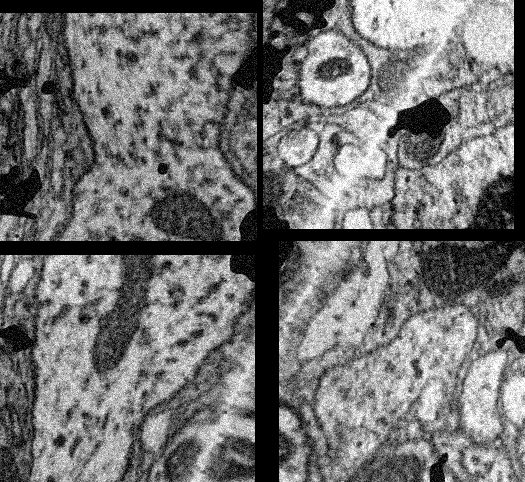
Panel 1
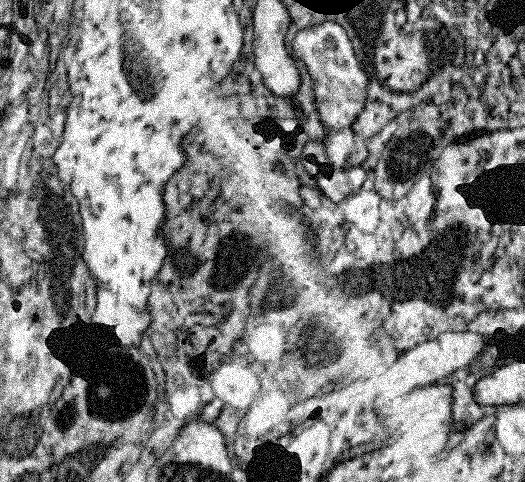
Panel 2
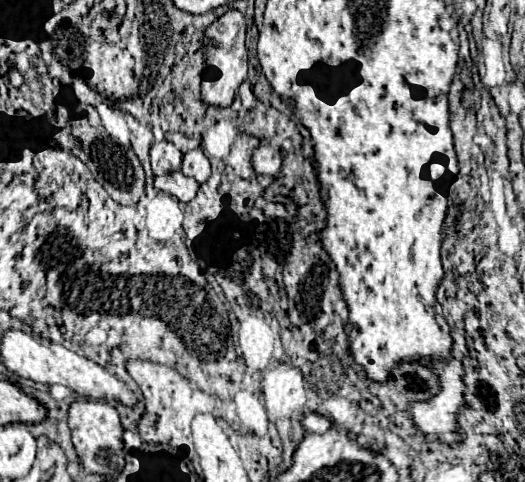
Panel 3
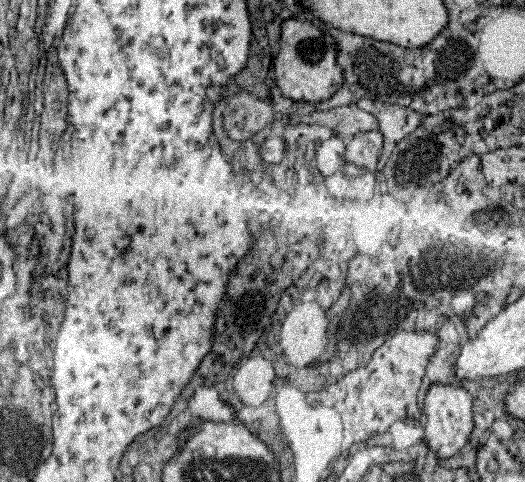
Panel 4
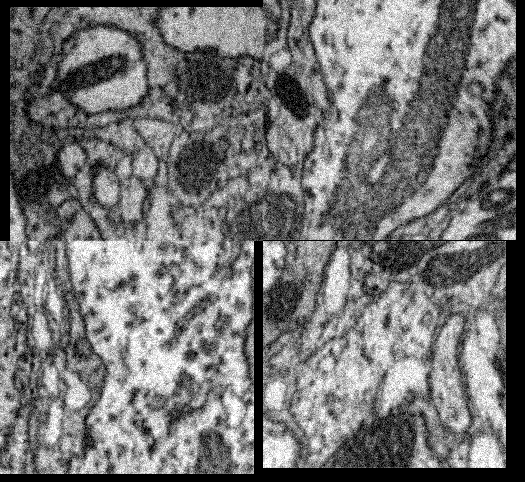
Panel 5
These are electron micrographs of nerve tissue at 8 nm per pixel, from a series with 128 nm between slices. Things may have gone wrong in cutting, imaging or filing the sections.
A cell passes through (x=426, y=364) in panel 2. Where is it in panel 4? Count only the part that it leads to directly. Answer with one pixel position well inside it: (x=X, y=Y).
(x=521, y=336)

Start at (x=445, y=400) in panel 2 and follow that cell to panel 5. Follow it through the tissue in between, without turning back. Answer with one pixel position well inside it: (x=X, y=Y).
(x=445, y=386)

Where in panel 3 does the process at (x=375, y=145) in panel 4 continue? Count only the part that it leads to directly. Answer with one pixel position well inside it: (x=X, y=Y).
(x=161, y=158)

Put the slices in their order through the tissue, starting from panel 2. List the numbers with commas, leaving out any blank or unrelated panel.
2, 3, 4, 1, 5

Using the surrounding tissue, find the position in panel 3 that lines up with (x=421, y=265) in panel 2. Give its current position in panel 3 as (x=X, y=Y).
(x=92, y=275)

